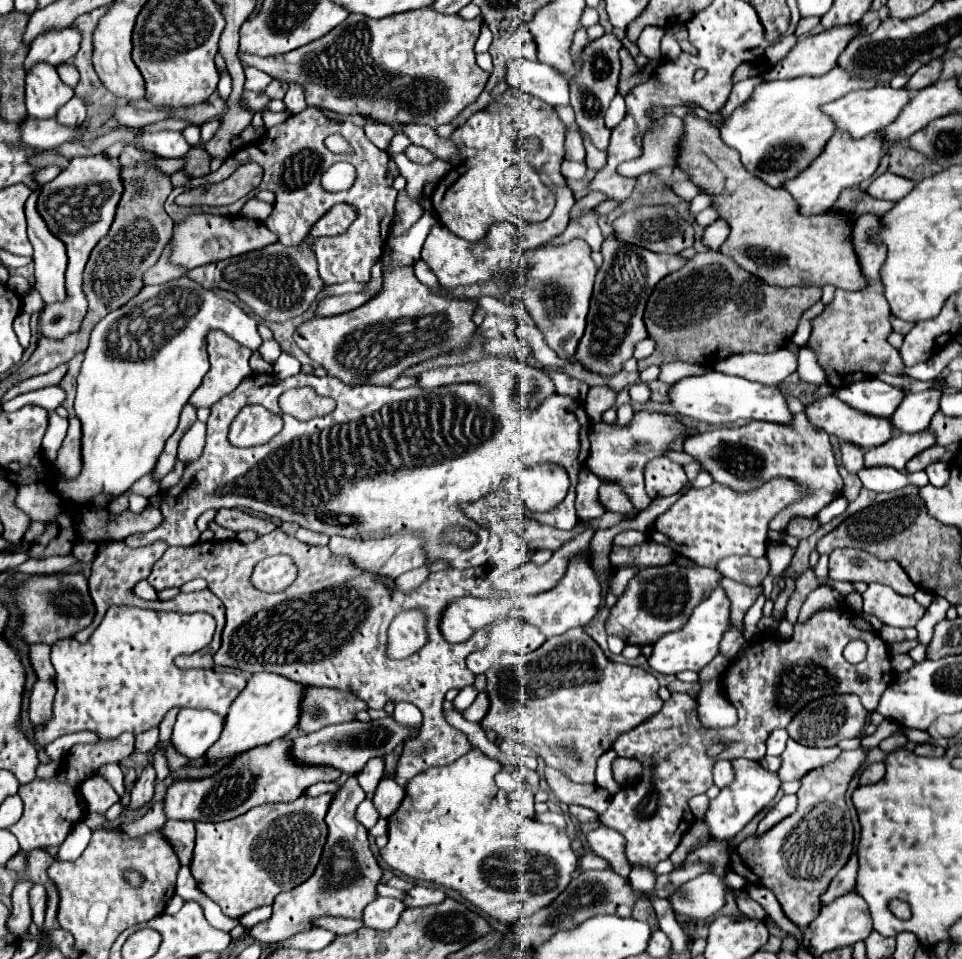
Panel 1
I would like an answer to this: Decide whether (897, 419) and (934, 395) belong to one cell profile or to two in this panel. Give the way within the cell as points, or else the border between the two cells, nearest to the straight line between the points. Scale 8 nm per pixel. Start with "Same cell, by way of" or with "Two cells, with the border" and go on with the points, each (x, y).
Same cell, by way of (912, 412), (929, 407)

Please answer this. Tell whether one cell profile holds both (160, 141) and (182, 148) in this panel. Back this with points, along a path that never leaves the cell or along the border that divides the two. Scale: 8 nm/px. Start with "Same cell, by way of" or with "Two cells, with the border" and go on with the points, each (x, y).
Same cell, by way of (173, 153)

